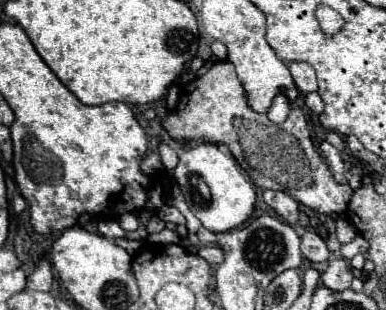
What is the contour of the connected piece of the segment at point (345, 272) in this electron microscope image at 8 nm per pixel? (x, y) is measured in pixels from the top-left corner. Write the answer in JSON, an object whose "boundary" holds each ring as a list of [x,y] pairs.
{"boundary":[[[330,259],[328,269],[322,273],[322,285],[332,291],[344,291],[354,279],[352,265],[346,259]]]}

